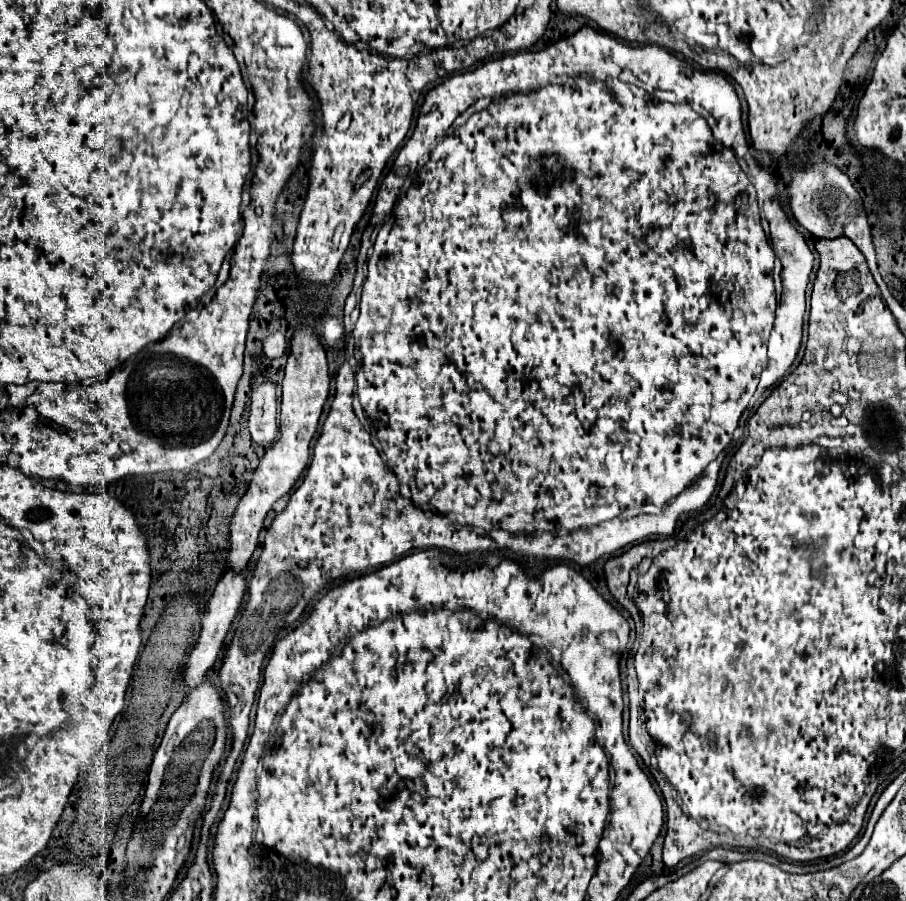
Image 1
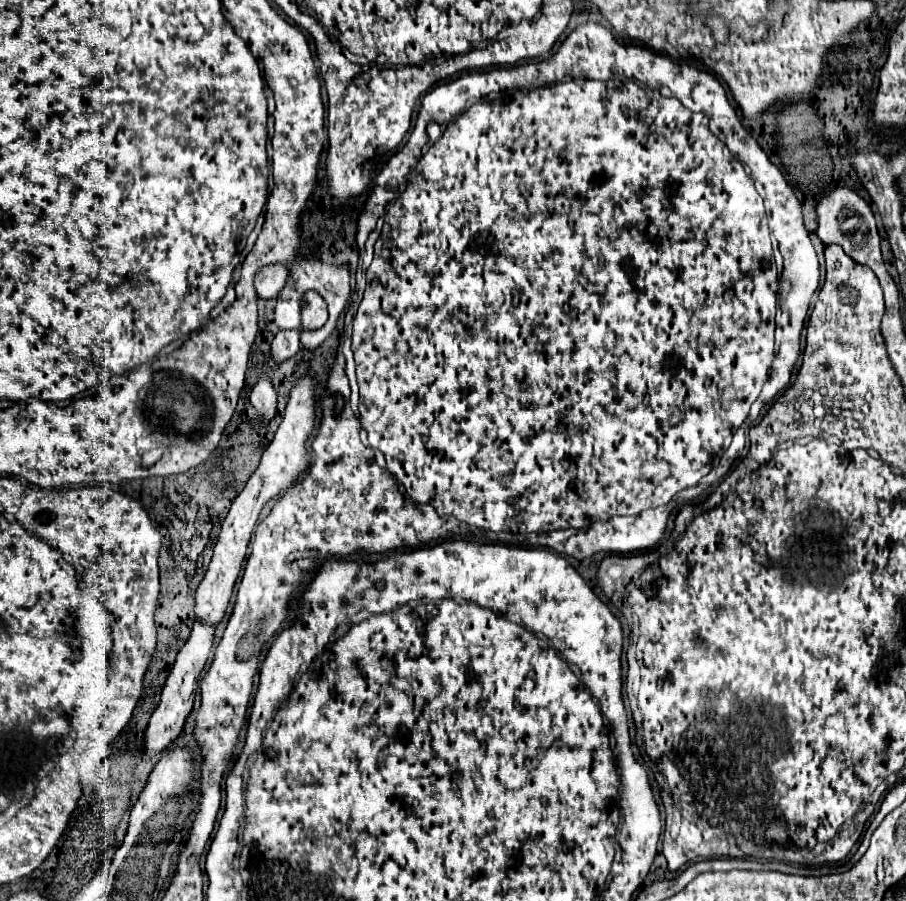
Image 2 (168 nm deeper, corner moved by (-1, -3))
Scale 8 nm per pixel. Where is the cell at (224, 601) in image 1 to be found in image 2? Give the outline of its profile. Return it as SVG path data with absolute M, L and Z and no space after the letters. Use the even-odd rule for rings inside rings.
M195 623L189 641L183 645L183 649L177 655L177 661L173 663L173 669L165 681L165 689L161 691L161 701L157 705L157 709L153 711L149 725L145 729L145 755L147 757L157 757L163 751L167 751L175 739L181 735L185 719L189 717L191 709L193 709L193 701L195 701L195 693L199 689L199 675L207 663L211 645L213 645L213 625L205 625L205 623Z

